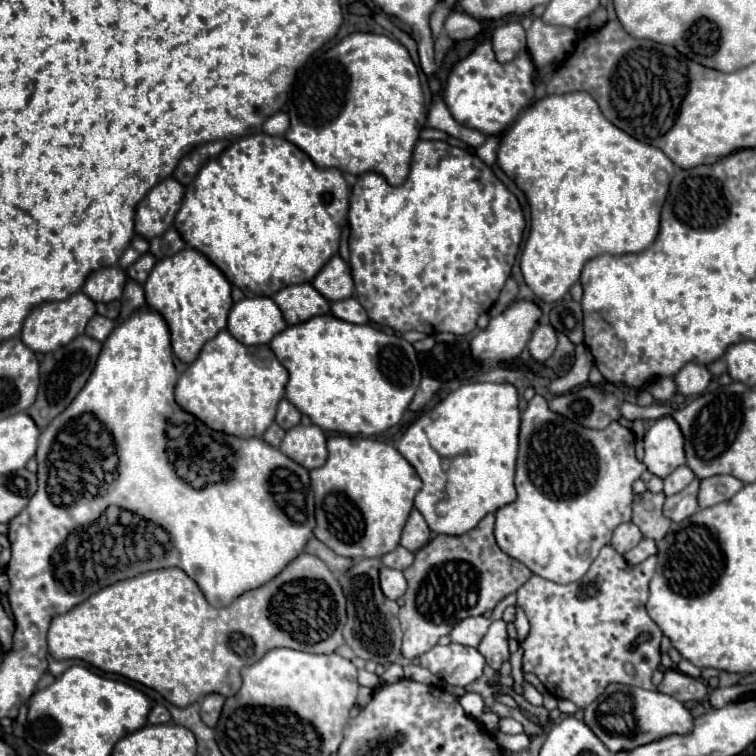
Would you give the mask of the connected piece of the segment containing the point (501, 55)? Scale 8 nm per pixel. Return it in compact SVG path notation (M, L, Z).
M505 23L493 33L493 51L499 63L513 61L525 49L525 31L519 23Z

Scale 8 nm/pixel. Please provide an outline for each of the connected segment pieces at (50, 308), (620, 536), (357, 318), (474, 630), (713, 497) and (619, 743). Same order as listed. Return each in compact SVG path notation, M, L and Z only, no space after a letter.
M81 291L73 293L69 299L63 299L63 301L47 301L31 309L31 313L23 323L21 339L35 353L51 353L51 351L57 351L59 347L65 347L71 339L81 335L85 331L87 321L93 315L95 315L95 303Z
M621 523L615 531L613 531L613 537L611 537L611 547L615 551L621 551L627 553L631 551L633 547L637 547L637 543L643 539L639 527L635 523Z
M349 297L349 299L343 299L343 301L331 303L331 313L337 319L343 319L347 323L367 323L369 321L365 309L359 305L359 301L355 297Z
M467 617L463 619L453 631L451 631L451 641L459 643L459 645L467 645L467 647L477 647L479 641L483 639L483 635L487 633L491 625L491 619L487 617Z
M715 475L715 477L707 477L701 481L699 487L699 507L711 507L717 505L721 501L729 501L739 489L743 487L743 483L731 475Z
M611 683L589 707L585 707L583 721L611 753L633 751L633 747L653 743L665 735L689 735L689 731L693 731L693 715L683 703L665 693L623 683Z

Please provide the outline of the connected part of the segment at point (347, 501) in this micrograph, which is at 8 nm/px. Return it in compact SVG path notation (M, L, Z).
M333 435L327 439L327 451L327 463L309 471L315 493L315 537L343 557L383 557L399 545L413 499L423 485L417 471L381 439Z

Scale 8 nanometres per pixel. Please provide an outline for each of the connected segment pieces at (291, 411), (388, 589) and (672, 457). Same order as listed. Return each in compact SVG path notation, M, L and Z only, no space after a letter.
M281 399L279 407L277 407L277 415L275 415L275 423L283 429L291 429L299 423L301 419L301 413L287 401L287 399Z
M381 567L379 581L381 581L381 591L387 599L399 599L407 589L407 581L405 581L403 573L397 569Z
M673 417L657 419L645 433L645 467L659 479L671 475L677 467L685 465L683 435Z

